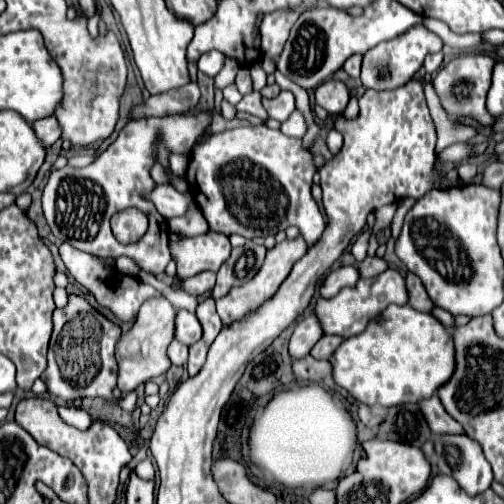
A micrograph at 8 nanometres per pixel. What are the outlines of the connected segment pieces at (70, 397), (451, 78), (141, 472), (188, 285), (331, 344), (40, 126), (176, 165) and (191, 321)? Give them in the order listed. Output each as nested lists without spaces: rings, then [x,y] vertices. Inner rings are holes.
[[[70,294],[68,296],[68,306],[66,308],[56,308],[54,312],[54,332],[50,340],[50,350],[48,350],[48,368],[42,374],[44,384],[48,386],[48,394],[64,400],[64,402],[74,402],[78,398],[112,398],[112,390],[116,388],[116,378],[118,378],[118,362],[116,362],[116,342],[120,340],[120,328],[106,320],[100,312],[96,312],[82,296]]]
[[[464,54],[454,60],[450,60],[446,66],[438,70],[434,76],[434,88],[436,94],[442,102],[442,108],[448,114],[464,114],[464,116],[474,116],[482,126],[494,126],[498,117],[490,116],[484,102],[486,102],[486,92],[490,88],[490,76],[492,76],[492,66],[494,60],[484,54]]]
[[[150,458],[140,460],[134,472],[136,472],[140,478],[154,478],[154,466],[152,466],[152,460],[150,460]]]
[[[200,272],[192,278],[186,278],[186,280],[180,280],[178,282],[178,288],[188,292],[188,294],[202,294],[206,290],[212,290],[216,284],[216,274],[214,272]]]
[[[334,334],[332,336],[322,336],[320,342],[312,348],[310,354],[318,360],[330,360],[332,354],[336,352],[336,346],[340,346],[340,342],[342,342],[342,338],[334,336]]]
[[[48,116],[48,118],[42,118],[42,120],[32,122],[32,128],[34,128],[36,136],[38,136],[46,146],[52,146],[56,140],[62,138],[60,124],[56,122],[54,116]]]
[[[170,154],[170,170],[176,172],[178,176],[184,176],[186,174],[186,156],[184,154]]]
[[[178,310],[176,340],[180,340],[186,346],[192,346],[200,338],[202,338],[202,330],[200,330],[200,322],[198,322],[196,314],[192,314],[188,310]]]

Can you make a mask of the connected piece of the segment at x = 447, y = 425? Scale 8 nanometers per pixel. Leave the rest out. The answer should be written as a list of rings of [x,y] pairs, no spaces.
[[[438,396],[422,400],[420,408],[422,408],[422,414],[428,420],[432,434],[464,434],[462,426],[444,410]]]

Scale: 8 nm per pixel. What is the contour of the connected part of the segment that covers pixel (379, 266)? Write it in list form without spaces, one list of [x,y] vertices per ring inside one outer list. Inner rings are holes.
[[[368,256],[364,262],[358,264],[358,268],[360,268],[360,276],[362,278],[368,278],[368,276],[382,274],[388,268],[388,262],[384,258],[378,258],[378,256],[374,256],[374,258]]]

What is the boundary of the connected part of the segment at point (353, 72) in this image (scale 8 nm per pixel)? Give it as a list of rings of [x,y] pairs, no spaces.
[[[352,54],[352,56],[344,62],[344,70],[346,70],[352,78],[358,78],[358,76],[360,76],[360,68],[362,68],[362,54]]]

